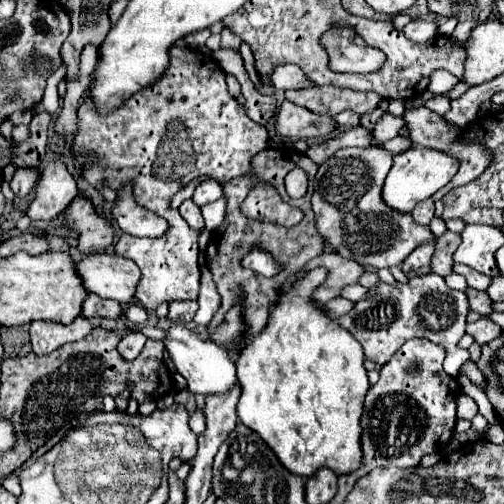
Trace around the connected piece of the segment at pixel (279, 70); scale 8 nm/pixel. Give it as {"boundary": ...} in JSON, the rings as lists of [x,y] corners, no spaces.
{"boundary":[[[278,65],[272,69],[270,73],[270,85],[274,89],[282,89],[282,91],[288,91],[288,89],[304,89],[304,87],[312,87],[314,83],[310,83],[302,69],[298,69],[296,65]]]}

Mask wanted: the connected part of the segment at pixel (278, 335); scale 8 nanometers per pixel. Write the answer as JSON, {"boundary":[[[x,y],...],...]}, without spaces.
{"boundary":[[[318,267],[310,271],[302,283],[292,283],[290,291],[280,295],[280,303],[274,307],[266,329],[250,341],[236,361],[238,381],[242,385],[242,397],[238,403],[240,421],[264,439],[292,475],[302,479],[316,475],[322,467],[332,469],[336,475],[352,473],[362,467],[360,417],[370,383],[364,369],[362,345],[310,299],[312,291],[322,285],[326,277],[328,271]]]}

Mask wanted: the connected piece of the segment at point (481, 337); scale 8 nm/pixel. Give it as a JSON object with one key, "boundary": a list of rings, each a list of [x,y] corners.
{"boundary":[[[482,317],[482,319],[478,319],[476,323],[468,323],[468,325],[466,325],[466,333],[472,335],[476,343],[484,345],[484,343],[500,337],[500,335],[502,335],[502,329],[500,329],[496,323],[492,323],[490,319],[484,319],[484,317]]]}

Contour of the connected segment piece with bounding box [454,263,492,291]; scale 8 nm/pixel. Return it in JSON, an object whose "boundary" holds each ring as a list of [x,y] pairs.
{"boundary":[[[456,263],[454,271],[460,273],[460,275],[464,275],[466,281],[468,281],[468,287],[478,289],[478,291],[486,291],[488,285],[490,285],[490,281],[492,281],[488,275],[482,275],[482,273],[478,273],[478,271],[474,271],[472,267],[466,267],[466,265],[458,265]]]}

